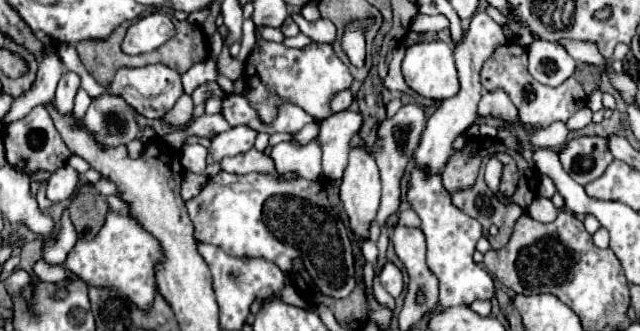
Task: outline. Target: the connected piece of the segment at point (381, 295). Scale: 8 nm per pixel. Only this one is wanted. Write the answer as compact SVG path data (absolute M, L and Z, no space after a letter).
M376 274L373 279L373 291L377 301L380 304L386 305L389 309L394 311L395 300L394 298L382 287L380 283L380 274Z

